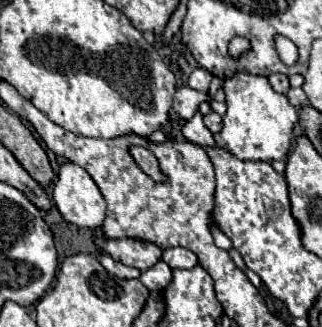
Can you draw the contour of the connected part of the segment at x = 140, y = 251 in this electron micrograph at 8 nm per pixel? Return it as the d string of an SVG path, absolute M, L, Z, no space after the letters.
M97 239L95 243L113 259L139 271L151 269L161 259L161 249L143 239Z

